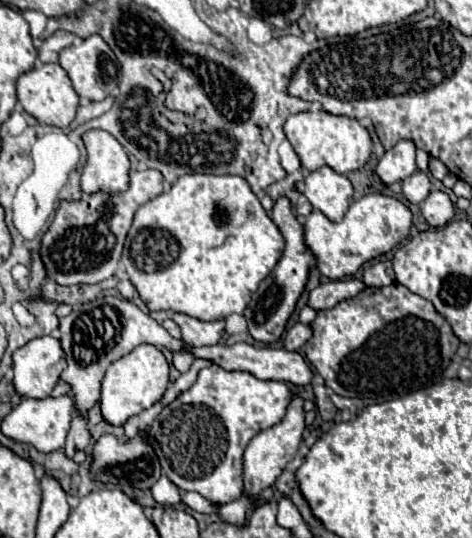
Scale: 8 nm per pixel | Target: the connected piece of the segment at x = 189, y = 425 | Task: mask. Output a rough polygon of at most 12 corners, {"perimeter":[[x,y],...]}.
{"perimeter":[[215,363],[145,437],[165,477],[215,505],[293,399]]}

